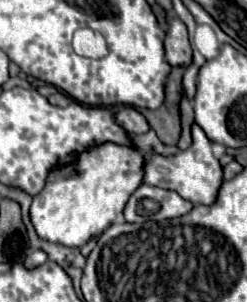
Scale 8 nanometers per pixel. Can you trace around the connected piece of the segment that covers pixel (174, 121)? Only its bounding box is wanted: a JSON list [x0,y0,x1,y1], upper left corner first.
[139,68,183,144]

